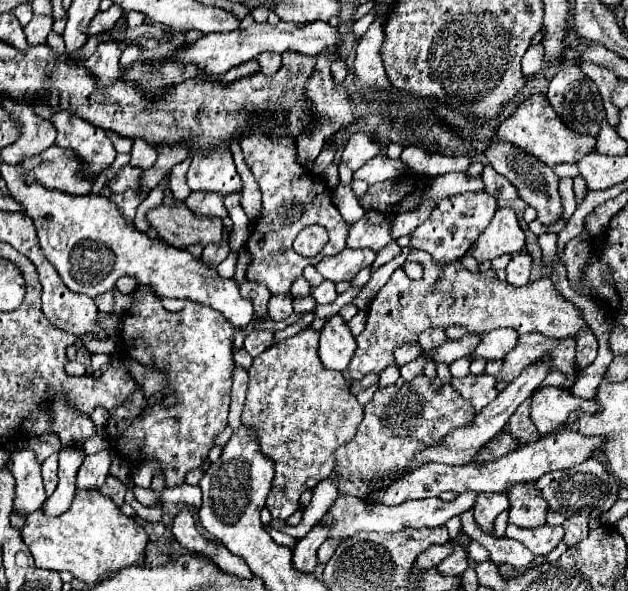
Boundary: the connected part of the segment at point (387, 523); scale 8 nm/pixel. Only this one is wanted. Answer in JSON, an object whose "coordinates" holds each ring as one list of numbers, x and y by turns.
{"coordinates":[[339,493,337,499,331,503,331,511,325,513,325,517,319,523,325,523,329,527,329,537,351,537,359,531,401,531,407,527,439,527,445,525,447,519,453,515,463,513,465,509,471,509,475,503,475,493,461,493,455,501,441,501,439,497,429,497,429,499,415,499,415,501,405,501,395,507,387,507,381,503,369,503,367,499,351,497,347,493]]}

